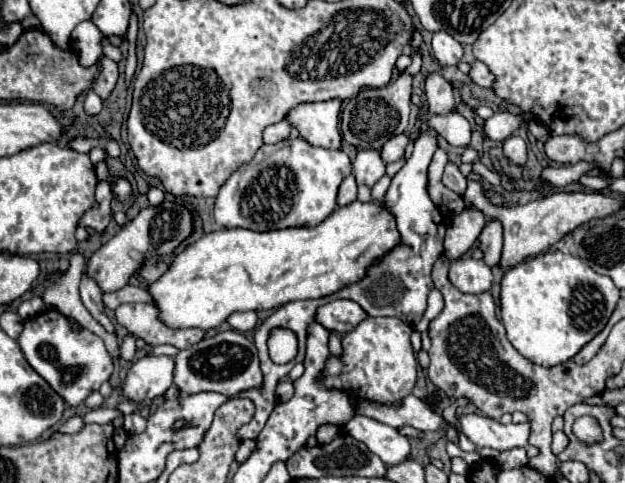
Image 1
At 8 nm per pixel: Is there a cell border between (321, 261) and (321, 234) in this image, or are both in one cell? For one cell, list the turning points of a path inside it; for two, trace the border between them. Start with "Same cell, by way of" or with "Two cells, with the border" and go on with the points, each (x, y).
Same cell, by way of (314, 248)

